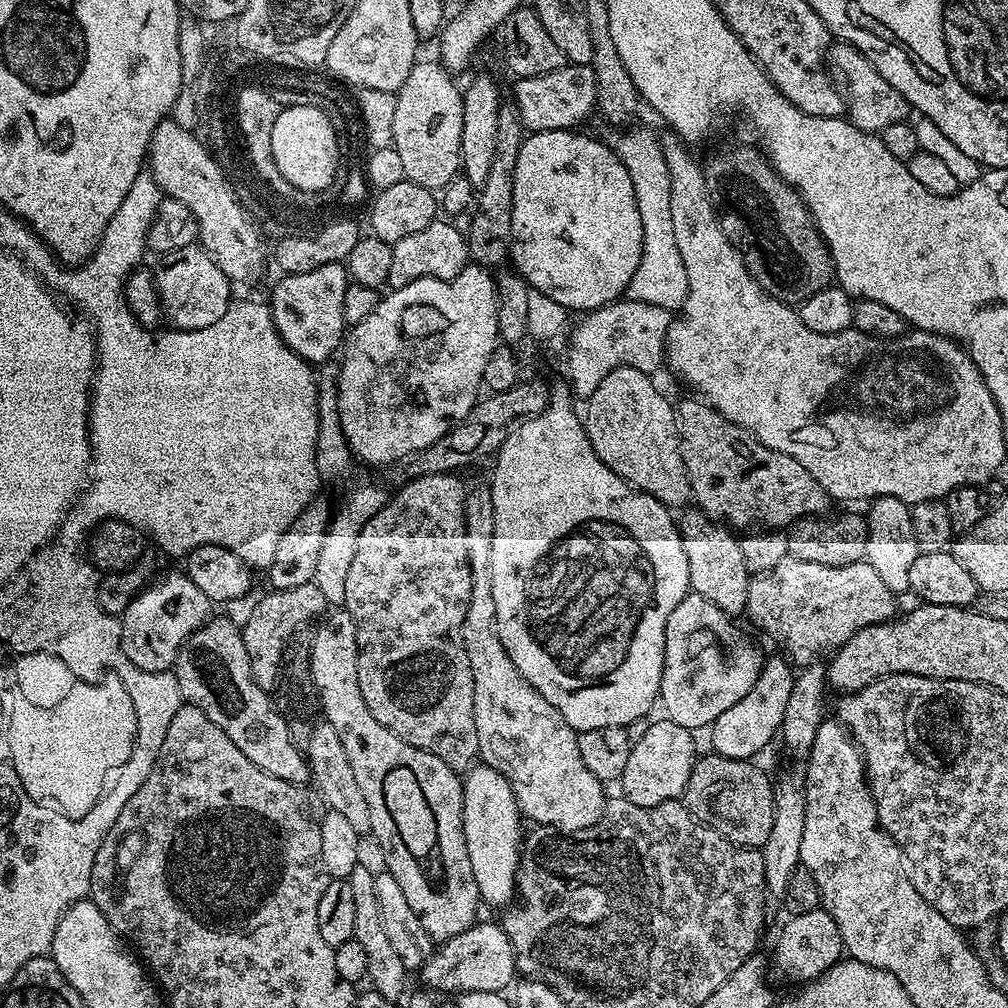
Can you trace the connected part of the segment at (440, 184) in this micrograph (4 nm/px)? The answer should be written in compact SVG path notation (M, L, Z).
M417 59L416 65L406 74L406 82L395 92L394 138L392 147L398 150L402 158L402 170L407 179L418 186L443 190L461 171L460 143L462 142L462 106L464 98L461 85L455 84L453 73L447 72L444 65L435 59Z

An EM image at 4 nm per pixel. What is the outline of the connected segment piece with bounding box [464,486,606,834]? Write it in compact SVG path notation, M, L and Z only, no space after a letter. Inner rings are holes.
M491 487L476 488L464 498L464 521L466 522L466 554L472 567L472 589L470 602L464 619L464 645L470 658L470 670L474 674L474 726L478 730L479 759L487 767L503 773L512 784L512 793L516 796L516 807L525 817L529 816L536 826L555 828L561 834L586 830L586 826L594 826L598 818L602 818L602 810L606 803L605 785L590 770L586 770L586 762L582 762L582 754L578 754L577 731L571 728L518 674L514 662L510 662L510 654L506 646L498 638L496 615L494 614L494 590L490 586L490 546L494 546L494 502Z

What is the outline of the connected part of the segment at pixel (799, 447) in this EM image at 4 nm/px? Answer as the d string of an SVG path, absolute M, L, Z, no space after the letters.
M668 130L665 131L665 136L659 137L660 149L666 158L666 166L670 172L670 222L674 222L674 242L678 242L678 254L682 254L682 266L686 266L686 278L688 279L688 293L686 294L686 302L683 308L679 309L678 315L673 319L672 324L669 326L668 336L665 338L664 350L666 353L666 368L669 368L678 379L684 384L689 384L692 388L697 388L701 392L703 399L711 404L727 418L730 422L734 422L739 428L744 428L751 436L758 438L758 442L762 442L770 450L778 450L782 454L786 454L790 458L794 458L798 462L802 462L802 466L806 466L806 470L810 470L810 478L814 478L814 482L818 482L818 486L822 486L822 490L828 492L829 497L833 501L836 500L864 500L863 502L871 502L878 496L889 496L890 498L898 498L902 502L914 505L918 502L926 502L927 500L938 500L947 497L948 493L956 488L961 488L967 484L978 484L981 486L987 485L988 479L995 474L1000 468L1000 463L1004 460L1004 440L1006 440L1006 433L1002 430L1002 420L1000 418L1000 411L994 402L994 398L990 394L990 390L986 386L986 382L982 378L982 374L978 370L978 366L974 366L974 362L968 357L968 353L955 344L950 338L939 336L933 332L922 332L919 330L905 331L904 335L896 336L892 340L882 340L874 336L867 336L858 331L854 327L848 328L844 332L838 334L818 334L814 330L810 330L810 326L806 326L806 322L802 322L799 311L791 304L784 304L778 298L774 298L766 290L762 290L762 286L758 286L758 282L751 274L745 272L744 263L740 257L740 252L731 244L726 238L724 231L720 229L720 221L716 214L716 207L710 202L710 194L706 190L706 178L704 177L704 169L701 161L696 161L691 156L689 145L685 144L675 132Z

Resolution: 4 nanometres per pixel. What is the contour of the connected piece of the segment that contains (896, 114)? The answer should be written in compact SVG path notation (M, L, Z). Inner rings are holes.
M833 43L826 53L826 64L837 77L840 75L844 79L842 91L846 101L846 116L858 130L878 134L894 122L909 119L910 109L906 98L902 98L902 94L898 94L898 90L894 90L894 86L890 86L890 82L886 82L878 70L874 70L870 61L853 44Z

